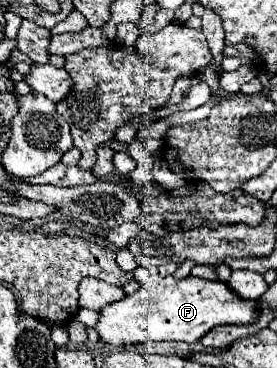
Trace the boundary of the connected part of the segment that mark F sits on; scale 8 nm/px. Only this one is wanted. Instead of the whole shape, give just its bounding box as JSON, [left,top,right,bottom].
[95,267,259,347]

